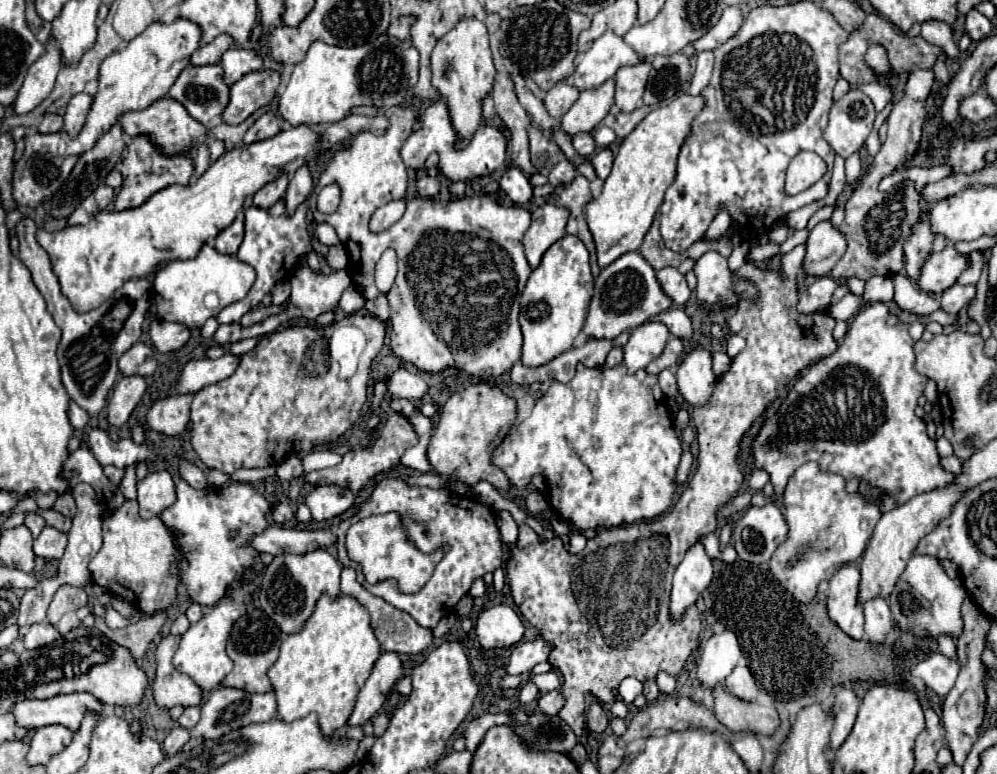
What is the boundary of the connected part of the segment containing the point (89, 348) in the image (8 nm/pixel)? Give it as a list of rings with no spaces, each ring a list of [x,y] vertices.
[[[24,216],[16,224],[16,236],[20,240],[20,260],[30,270],[36,288],[40,290],[42,298],[46,300],[48,312],[52,314],[56,326],[62,330],[62,340],[58,344],[58,362],[62,368],[62,382],[66,386],[66,392],[80,408],[84,408],[92,418],[96,418],[100,414],[100,410],[106,406],[108,392],[116,382],[118,356],[122,356],[132,344],[136,344],[140,340],[144,314],[150,306],[152,284],[150,284],[150,280],[126,282],[122,286],[122,290],[116,290],[112,294],[112,298],[106,300],[98,310],[78,314],[70,306],[70,300],[62,294],[60,282],[52,270],[50,258],[48,258],[46,250],[36,240],[34,220]]]

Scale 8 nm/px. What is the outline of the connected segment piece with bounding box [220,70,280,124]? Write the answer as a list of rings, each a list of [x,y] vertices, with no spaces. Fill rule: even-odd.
[[[258,70],[240,78],[230,86],[230,102],[222,112],[222,122],[240,124],[260,106],[268,104],[280,86],[278,72]]]

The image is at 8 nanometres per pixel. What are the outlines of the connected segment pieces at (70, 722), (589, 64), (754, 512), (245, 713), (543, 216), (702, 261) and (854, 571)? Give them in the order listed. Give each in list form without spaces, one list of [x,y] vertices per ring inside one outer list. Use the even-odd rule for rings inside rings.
[[[74,692],[74,694],[60,694],[46,700],[24,700],[14,706],[14,716],[20,726],[30,730],[62,724],[70,732],[78,732],[86,714],[96,712],[104,716],[106,706],[88,692]]]
[[[608,30],[592,44],[588,52],[578,56],[572,80],[578,90],[598,88],[608,78],[614,78],[620,66],[630,66],[638,62],[638,54],[620,36],[610,34]]]
[[[772,502],[764,504],[762,508],[754,508],[750,506],[742,518],[736,522],[734,526],[734,544],[736,544],[736,552],[742,560],[746,562],[754,562],[754,564],[764,564],[772,558],[772,554],[778,550],[778,546],[786,540],[788,536],[788,526],[786,526],[786,520],[780,512],[780,508]],[[744,528],[752,528],[754,532],[758,532],[762,536],[762,542],[764,542],[764,548],[760,554],[752,554],[746,550],[744,542],[742,542],[742,530]]]
[[[216,688],[206,696],[206,702],[200,708],[200,722],[192,728],[192,738],[184,746],[184,750],[192,750],[194,746],[202,744],[204,740],[220,738],[222,734],[228,734],[232,730],[238,730],[248,724],[260,724],[276,718],[276,698],[274,692],[264,692],[264,694],[250,694],[246,690],[236,690],[236,688]]]
[[[550,202],[540,204],[536,210],[532,210],[532,226],[524,236],[524,252],[532,268],[538,268],[544,252],[566,234],[564,228],[568,216],[568,210],[562,210],[562,206]]]
[[[716,251],[706,252],[694,264],[698,278],[696,298],[704,308],[722,304],[724,308],[736,308],[740,300],[756,300],[758,286],[752,280],[736,278],[728,268],[728,260]]]
[[[844,564],[830,580],[828,590],[828,616],[852,638],[864,638],[862,606],[856,600],[860,582],[860,568],[856,564]]]

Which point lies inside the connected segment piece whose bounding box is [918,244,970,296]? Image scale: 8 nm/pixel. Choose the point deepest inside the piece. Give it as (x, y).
(941, 271)

